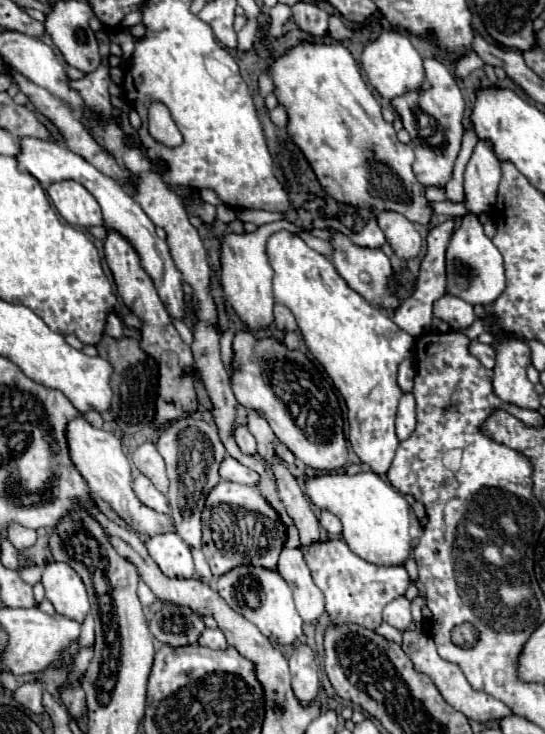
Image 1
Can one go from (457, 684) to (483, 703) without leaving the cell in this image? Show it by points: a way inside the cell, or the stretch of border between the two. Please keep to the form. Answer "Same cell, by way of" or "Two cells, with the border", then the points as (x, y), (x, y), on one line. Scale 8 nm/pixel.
Same cell, by way of (471, 695)

